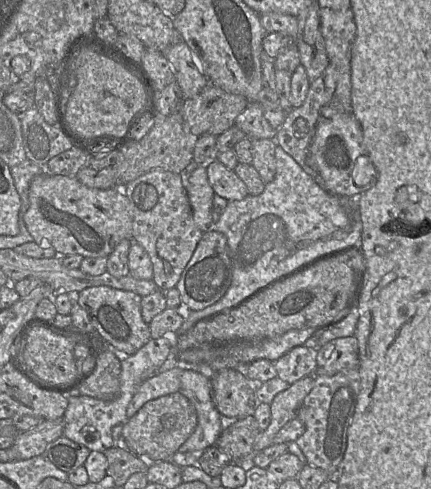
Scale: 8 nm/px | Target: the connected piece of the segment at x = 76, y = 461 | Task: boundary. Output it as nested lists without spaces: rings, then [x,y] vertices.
[[[61,436],[47,446],[43,455],[58,469],[69,473],[84,466],[90,452],[84,445]]]

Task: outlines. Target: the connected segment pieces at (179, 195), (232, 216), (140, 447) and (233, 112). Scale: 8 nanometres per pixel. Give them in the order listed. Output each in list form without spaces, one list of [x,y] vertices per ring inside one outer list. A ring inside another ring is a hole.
[[[152,170],[122,187],[132,212],[132,239],[141,245],[153,265],[153,281],[166,293],[177,286],[203,232],[193,220],[192,208],[181,177],[169,171]]]
[[[279,145],[275,148],[275,166],[274,179],[265,185],[260,195],[247,195],[243,200],[228,201],[218,221],[213,223],[213,229],[224,234],[227,239],[232,261],[230,285],[214,304],[198,311],[182,311],[184,323],[177,332],[178,335],[191,330],[200,320],[213,317],[252,299],[256,293],[277,279],[322,255],[359,246],[362,225],[358,211],[354,209],[355,199],[339,198],[327,192]]]
[[[174,392],[145,403],[123,424],[122,443],[132,453],[148,462],[171,460],[197,426],[194,405],[180,392]]]
[[[208,83],[194,97],[181,99],[180,113],[192,134],[218,136],[234,126],[235,119],[248,104],[244,96]]]

